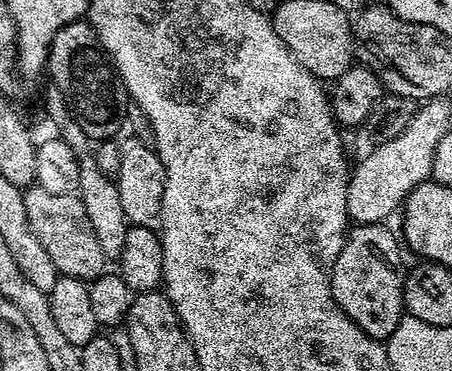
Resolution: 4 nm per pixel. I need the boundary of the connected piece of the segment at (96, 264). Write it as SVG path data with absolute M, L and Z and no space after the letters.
M37 184L23 190L23 194L30 231L38 243L42 243L46 255L50 255L57 274L91 283L105 272L104 252L98 243L98 235L94 235L94 227L90 227L90 218L79 196L71 193L54 195L54 191L46 191Z

